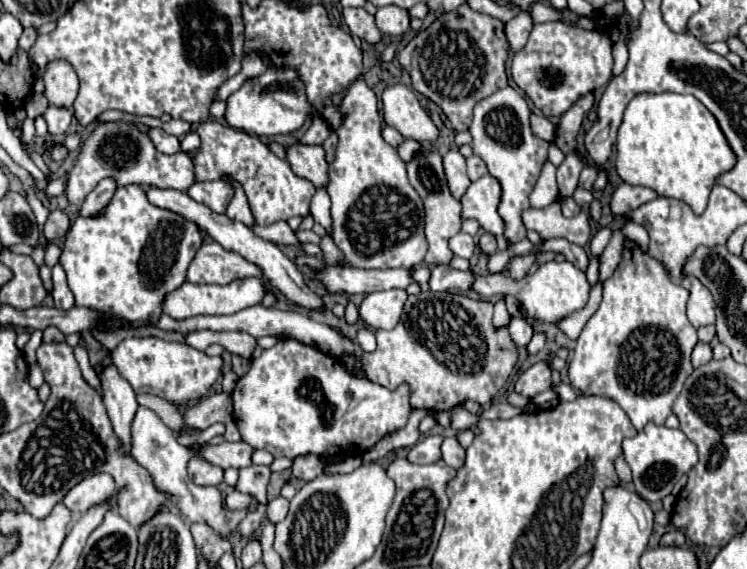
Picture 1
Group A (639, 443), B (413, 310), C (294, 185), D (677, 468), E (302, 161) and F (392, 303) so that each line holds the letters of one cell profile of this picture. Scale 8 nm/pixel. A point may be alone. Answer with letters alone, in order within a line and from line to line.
A D
B
C
E
F

